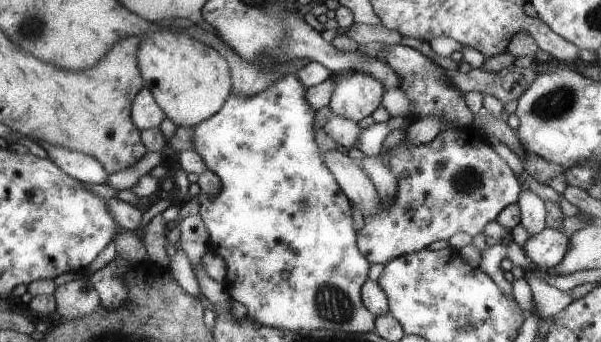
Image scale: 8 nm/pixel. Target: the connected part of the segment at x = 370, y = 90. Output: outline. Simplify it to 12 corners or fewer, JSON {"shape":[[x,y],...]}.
{"shape":[[351,72],[335,78],[329,109],[355,123],[379,107],[382,82]]}

